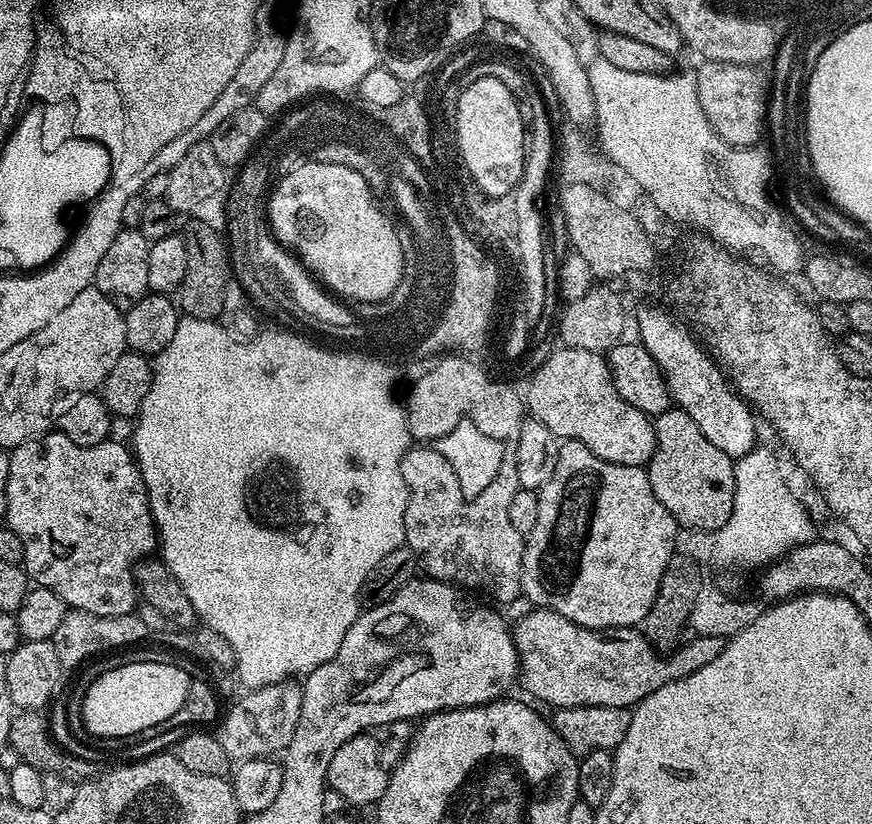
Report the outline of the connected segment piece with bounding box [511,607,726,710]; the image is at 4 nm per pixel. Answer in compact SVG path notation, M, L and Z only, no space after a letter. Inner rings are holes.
M533 607L532 612L528 612L521 618L517 624L511 625L512 641L516 647L516 653L520 656L520 670L518 673L519 683L524 683L524 688L533 696L533 701L541 700L544 704L549 704L549 709L557 708L573 708L574 706L614 706L615 708L631 709L633 706L645 700L651 692L658 690L662 686L666 686L675 680L686 678L690 674L694 674L694 670L702 670L702 666L710 666L710 662L714 662L714 658L718 658L718 654L722 654L726 640L722 637L706 637L699 636L696 640L688 643L681 643L675 650L669 651L667 654L661 654L648 641L644 632L639 627L634 628L580 628L574 622L570 622L570 618L562 618L562 614L558 614L552 608Z

